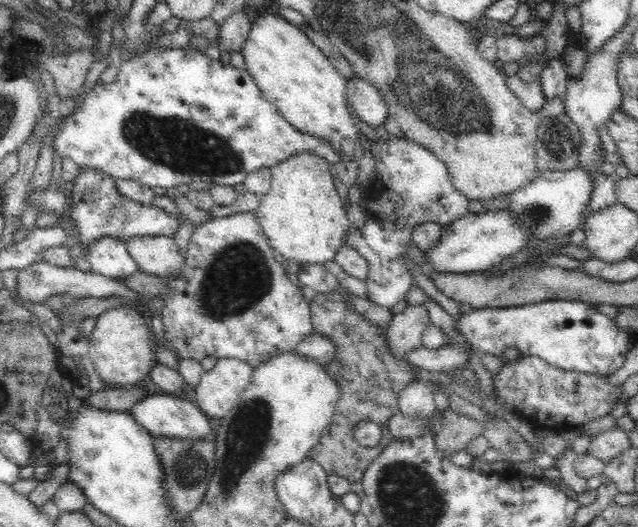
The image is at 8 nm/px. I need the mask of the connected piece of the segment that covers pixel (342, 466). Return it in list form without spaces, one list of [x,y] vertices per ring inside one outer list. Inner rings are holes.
[[[340,285],[335,291],[324,294],[314,293],[308,296],[307,303],[314,333],[326,335],[336,343],[336,358],[326,364],[326,371],[334,375],[334,379],[340,387],[340,400],[338,400],[333,421],[326,427],[324,436],[320,437],[319,441],[307,452],[307,457],[324,468],[327,475],[335,474],[354,483],[362,480],[365,468],[376,458],[377,454],[386,448],[390,441],[394,440],[387,420],[399,410],[397,398],[401,390],[404,390],[418,376],[411,369],[408,360],[398,360],[391,355],[385,343],[385,328],[362,317],[362,314],[350,305],[350,301],[348,301],[350,294],[350,291],[344,290]],[[362,420],[375,422],[381,428],[381,439],[375,447],[362,447],[352,436],[352,428]]]

